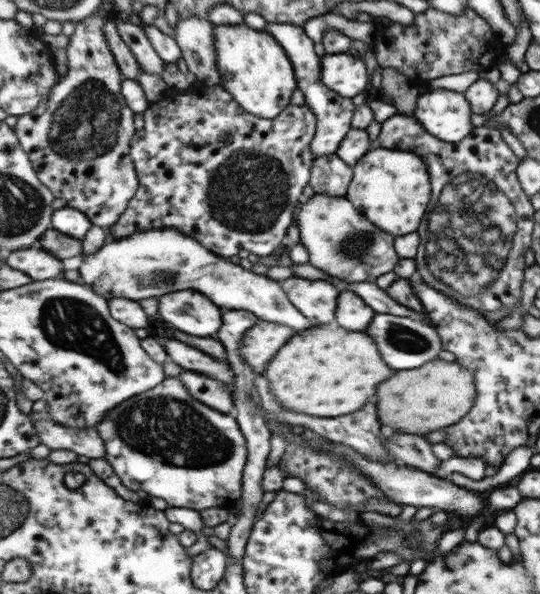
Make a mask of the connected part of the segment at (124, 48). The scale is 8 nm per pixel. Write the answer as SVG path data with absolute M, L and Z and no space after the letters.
M114 19L105 25L105 32L125 77L138 80L139 76L145 73L144 66L139 62L127 41L121 36L118 24Z

